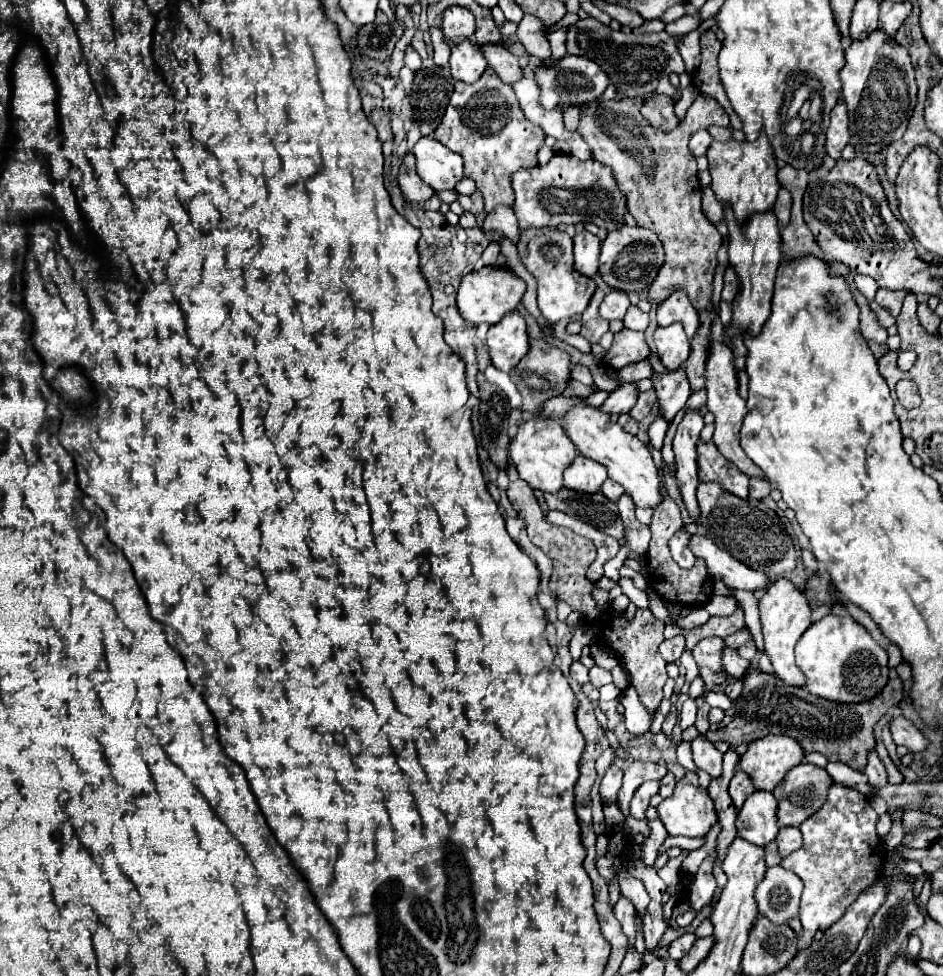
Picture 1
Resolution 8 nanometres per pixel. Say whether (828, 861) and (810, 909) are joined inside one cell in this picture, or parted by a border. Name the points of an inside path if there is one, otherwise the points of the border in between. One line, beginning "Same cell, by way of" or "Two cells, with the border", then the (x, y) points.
Same cell, by way of (832, 885), (811, 909)

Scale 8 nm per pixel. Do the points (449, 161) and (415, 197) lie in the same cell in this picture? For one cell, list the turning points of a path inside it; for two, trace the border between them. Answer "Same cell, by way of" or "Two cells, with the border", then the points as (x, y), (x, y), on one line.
Two cells, with the border (412, 151), (416, 158), (416, 169), (419, 176), (436, 193)

